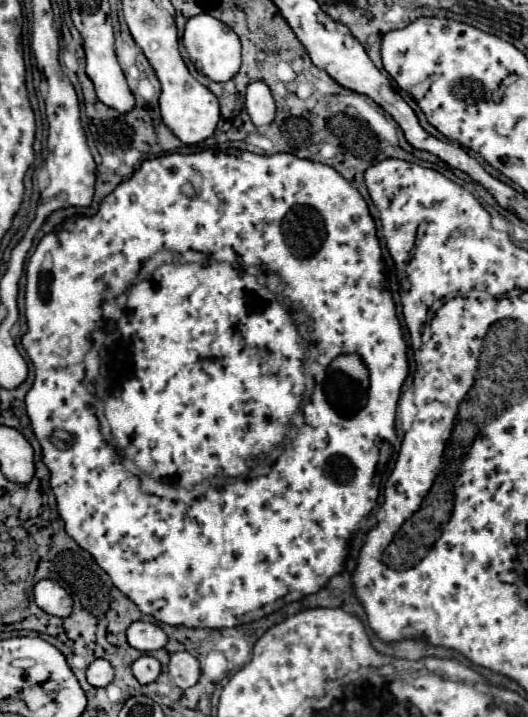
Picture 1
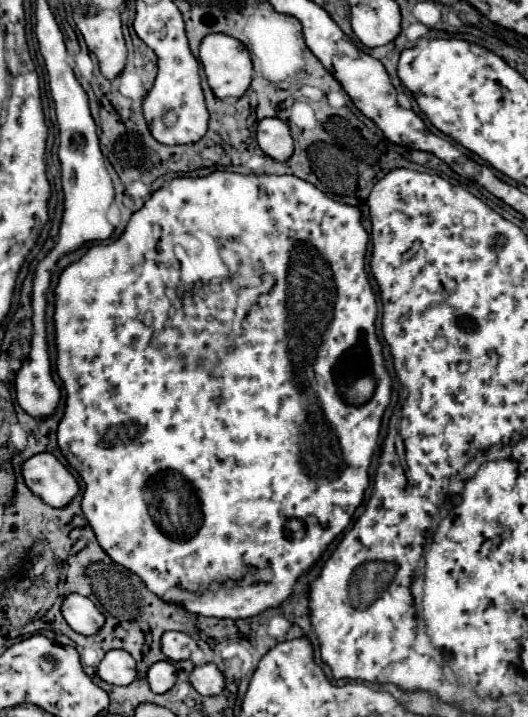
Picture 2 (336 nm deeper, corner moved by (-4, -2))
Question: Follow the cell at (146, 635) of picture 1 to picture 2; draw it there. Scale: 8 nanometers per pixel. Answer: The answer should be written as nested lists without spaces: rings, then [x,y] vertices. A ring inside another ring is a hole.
[[[166,631],[160,641],[162,653],[166,657],[172,657],[172,661],[182,661],[188,659],[190,653],[196,649],[196,643],[190,635],[180,633],[180,631]]]

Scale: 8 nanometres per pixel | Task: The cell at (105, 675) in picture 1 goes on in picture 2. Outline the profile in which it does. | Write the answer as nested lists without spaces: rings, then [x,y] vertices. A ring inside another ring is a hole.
[[[108,651],[98,667],[98,675],[110,685],[128,685],[136,679],[136,663],[126,651]]]

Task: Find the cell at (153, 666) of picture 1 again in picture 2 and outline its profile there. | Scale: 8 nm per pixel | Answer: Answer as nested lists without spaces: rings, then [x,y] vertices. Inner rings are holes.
[[[158,661],[148,669],[148,683],[154,693],[166,693],[176,681],[176,669],[170,661]]]

